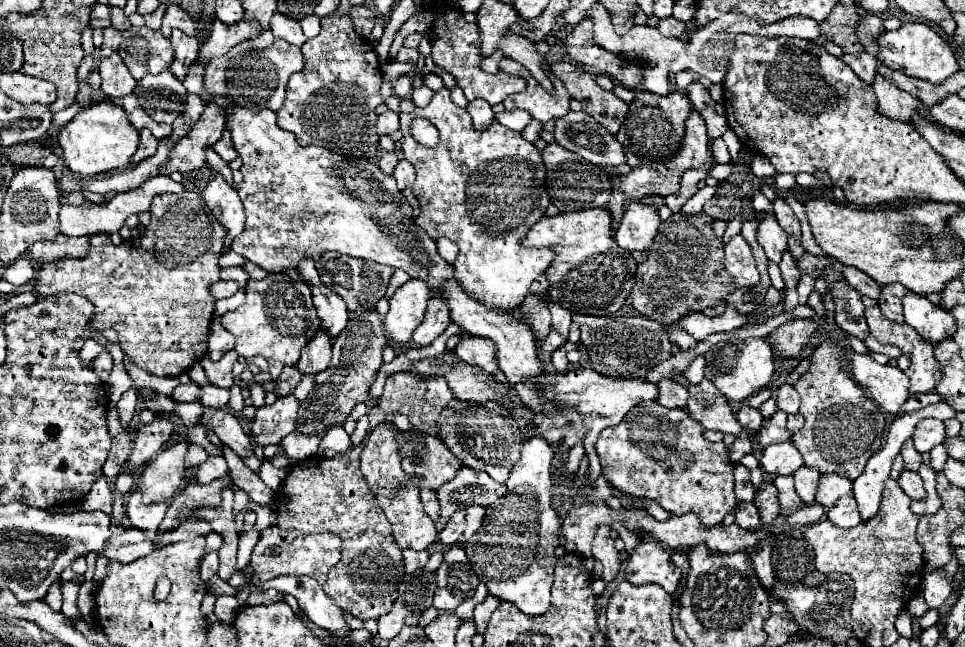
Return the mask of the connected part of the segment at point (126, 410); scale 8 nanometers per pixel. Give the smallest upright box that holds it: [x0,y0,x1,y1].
[117,389,139,427]

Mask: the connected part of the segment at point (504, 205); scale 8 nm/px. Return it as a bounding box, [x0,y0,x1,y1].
[401,87,555,311]

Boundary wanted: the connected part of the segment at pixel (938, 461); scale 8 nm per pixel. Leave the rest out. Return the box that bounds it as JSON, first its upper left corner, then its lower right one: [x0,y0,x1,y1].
[930,443,949,471]

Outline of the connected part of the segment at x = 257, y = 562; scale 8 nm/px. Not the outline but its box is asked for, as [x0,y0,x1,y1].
[251,525,341,583]

